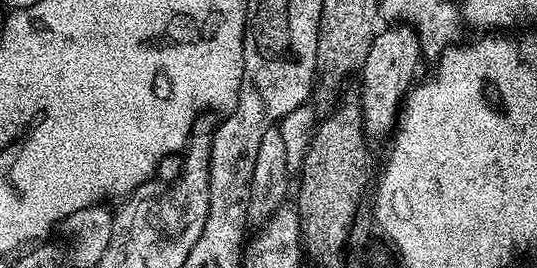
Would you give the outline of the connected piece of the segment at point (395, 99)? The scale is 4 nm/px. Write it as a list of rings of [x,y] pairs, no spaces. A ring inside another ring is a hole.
[[[395,23],[386,26],[377,33],[372,42],[368,58],[365,59],[360,77],[362,77],[362,126],[367,137],[382,136],[397,121],[398,113],[403,107],[406,94],[415,83],[414,71],[418,68],[421,48],[418,45],[418,36],[413,28],[405,24]]]

